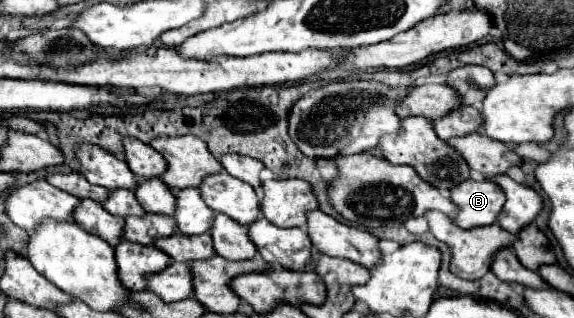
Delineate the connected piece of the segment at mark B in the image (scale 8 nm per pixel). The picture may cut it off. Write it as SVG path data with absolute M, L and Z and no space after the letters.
M488 179L462 181L450 191L450 199L458 207L454 223L462 229L492 225L504 205L502 189Z

